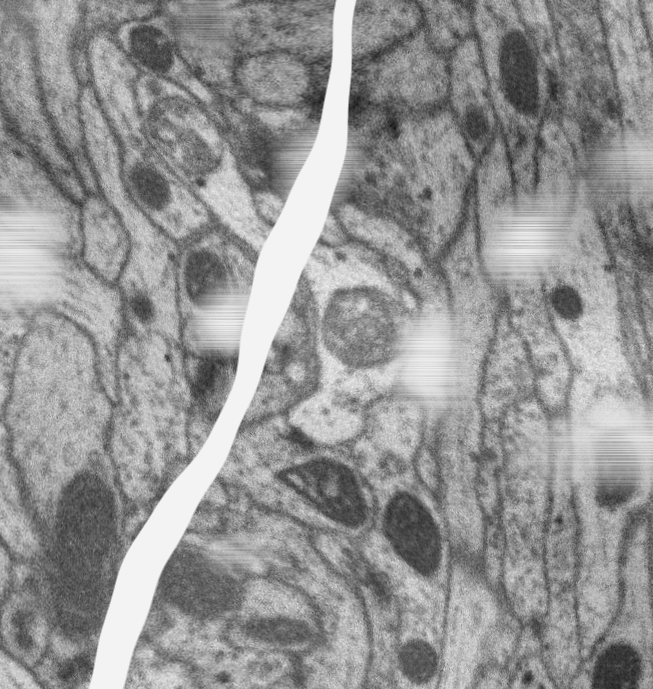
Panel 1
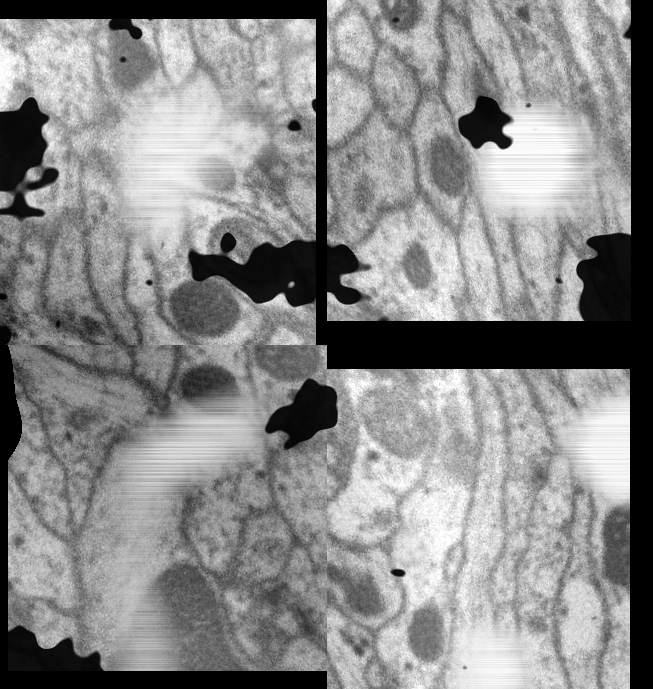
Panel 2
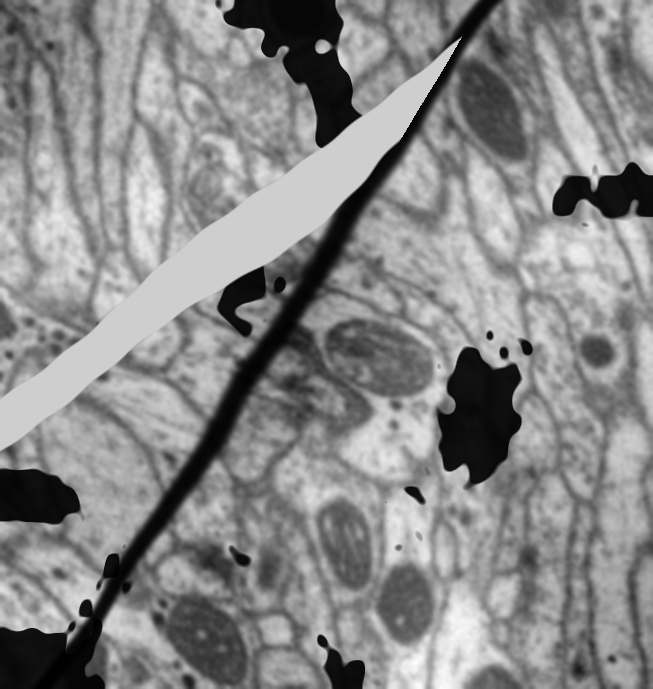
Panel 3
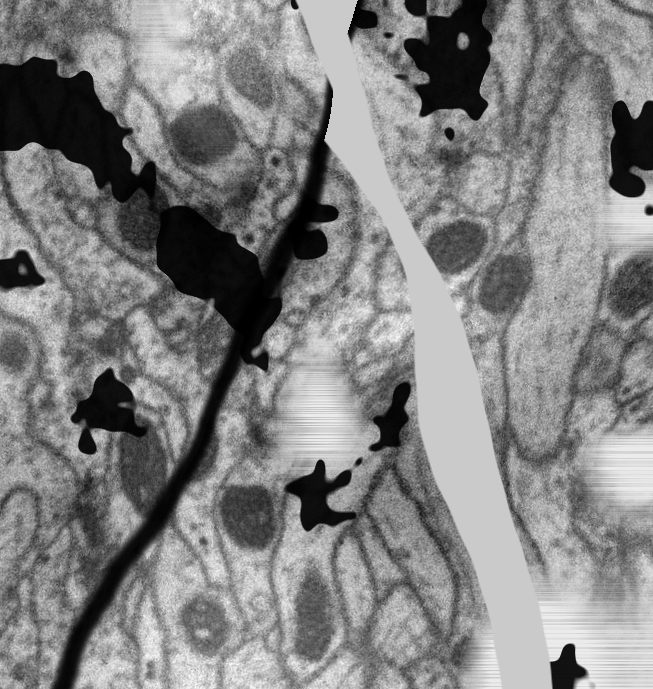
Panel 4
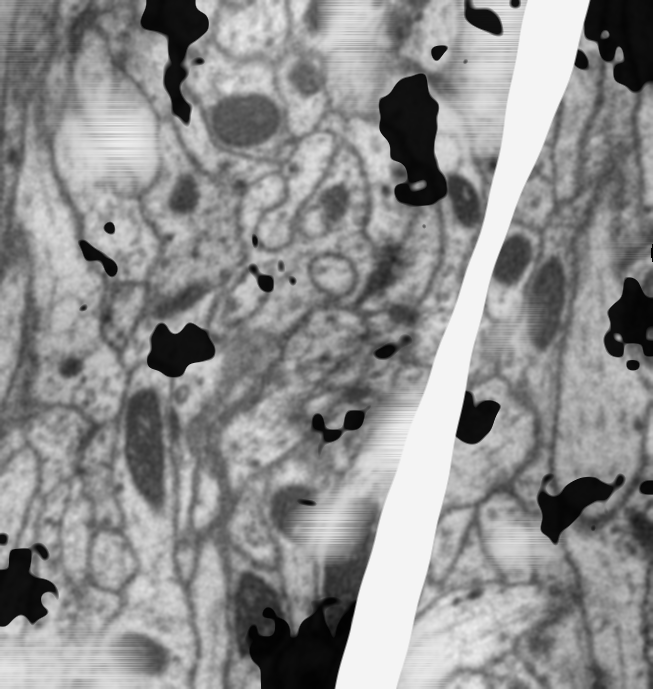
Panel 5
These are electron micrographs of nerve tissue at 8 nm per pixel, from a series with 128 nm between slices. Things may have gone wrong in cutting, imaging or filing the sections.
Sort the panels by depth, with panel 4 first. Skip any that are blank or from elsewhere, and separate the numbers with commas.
4, 5, 3, 1, 2

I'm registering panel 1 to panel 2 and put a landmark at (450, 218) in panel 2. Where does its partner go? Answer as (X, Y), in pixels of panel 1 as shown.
(472, 171)

